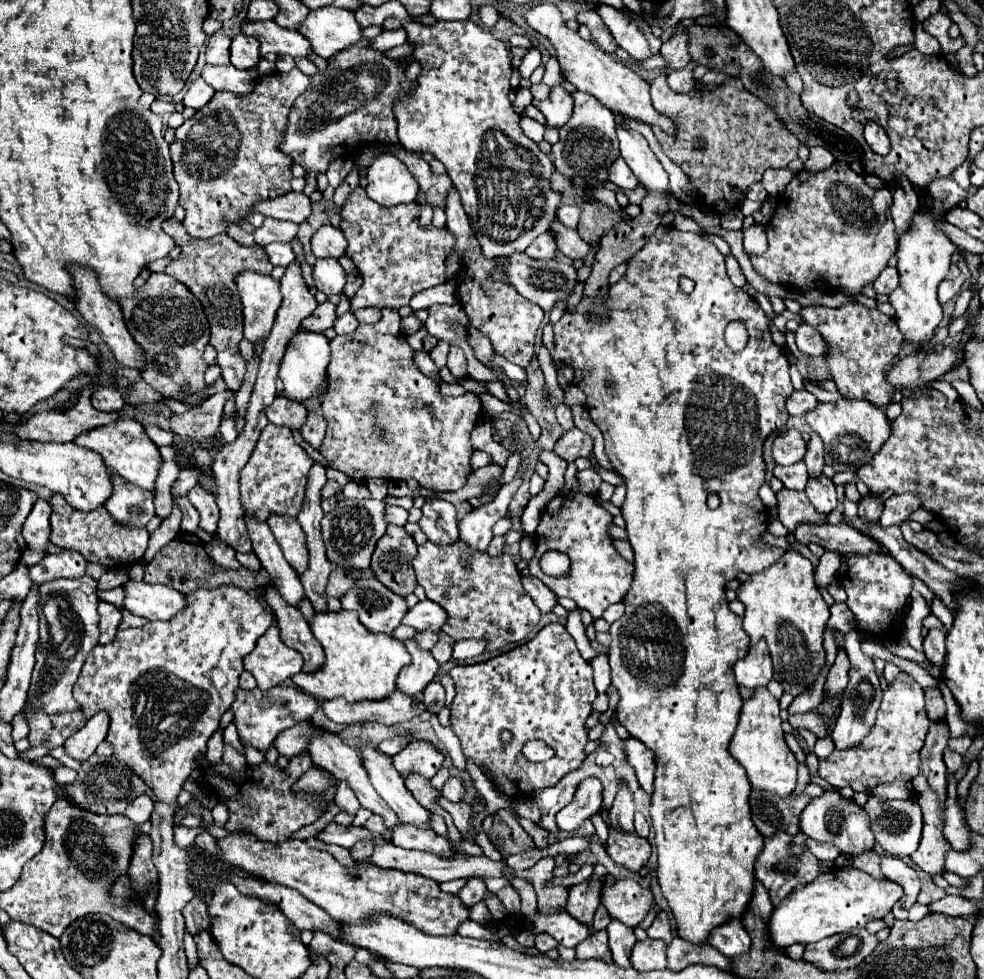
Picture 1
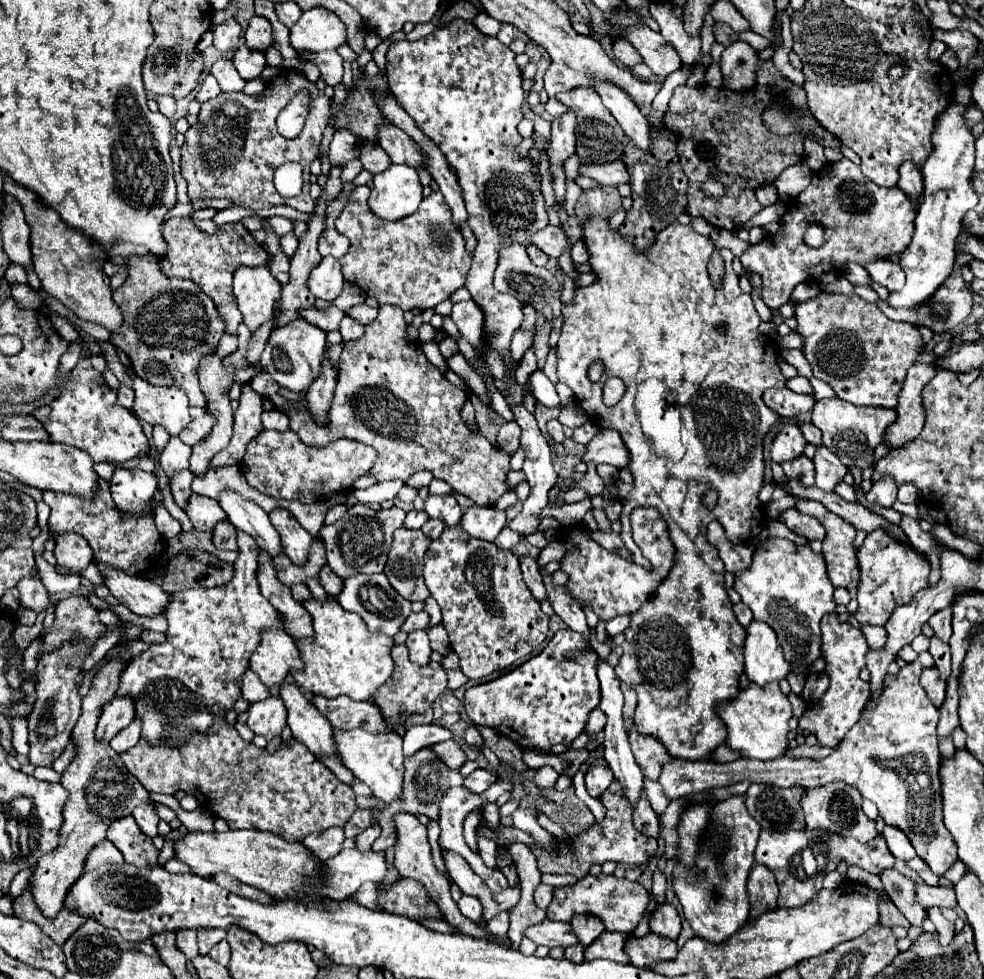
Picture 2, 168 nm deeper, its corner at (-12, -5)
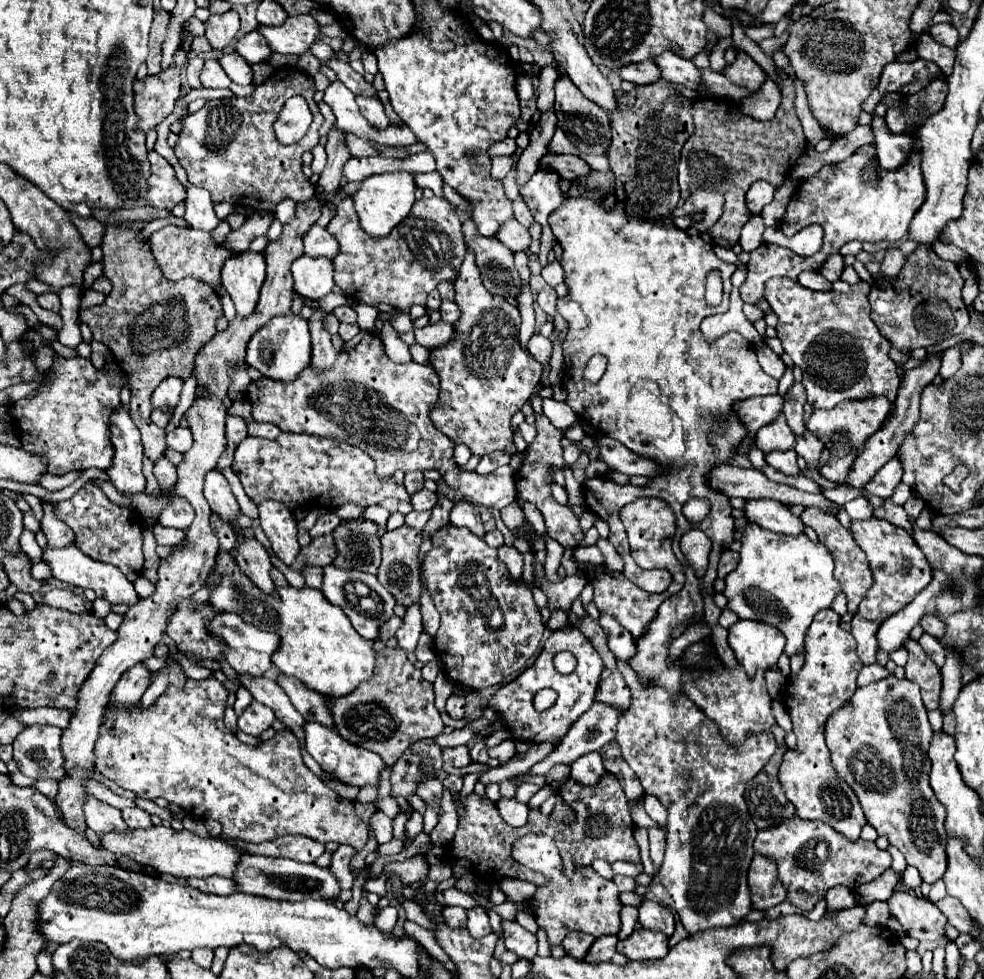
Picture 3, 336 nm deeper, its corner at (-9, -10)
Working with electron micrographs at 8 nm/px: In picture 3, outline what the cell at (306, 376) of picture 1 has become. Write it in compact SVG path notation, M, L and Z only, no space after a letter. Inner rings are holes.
M288 313L282 317L274 317L250 339L246 361L250 367L256 367L264 377L290 383L290 379L296 379L310 365L310 351L312 343L310 343L308 321L302 319L300 315Z

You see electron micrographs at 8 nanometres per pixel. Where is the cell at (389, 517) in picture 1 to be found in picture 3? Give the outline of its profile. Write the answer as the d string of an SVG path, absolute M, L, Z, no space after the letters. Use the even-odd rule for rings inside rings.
M410 511L406 515L406 525L408 527L416 527L416 529L424 529L424 525L426 525L428 519L430 519L428 511Z

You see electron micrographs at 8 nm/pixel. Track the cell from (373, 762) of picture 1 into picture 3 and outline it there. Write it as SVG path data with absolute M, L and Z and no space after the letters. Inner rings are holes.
M308 723L304 731L306 731L306 751L320 763L324 771L328 771L330 775L338 777L342 783L348 785L380 787L380 773L386 769L386 763L378 753L366 751L364 747L354 747L352 743L346 743L346 739L342 739L336 731L326 729L318 723Z

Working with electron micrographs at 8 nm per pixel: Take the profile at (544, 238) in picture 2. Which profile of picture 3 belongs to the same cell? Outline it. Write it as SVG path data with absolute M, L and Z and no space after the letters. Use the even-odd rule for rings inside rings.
M516 219L506 221L498 229L496 239L500 239L512 251L526 251L526 253L530 251L530 243L532 243L532 237L530 237L528 227L522 227Z

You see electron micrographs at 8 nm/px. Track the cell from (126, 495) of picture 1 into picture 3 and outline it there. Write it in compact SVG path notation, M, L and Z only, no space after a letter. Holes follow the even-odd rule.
M122 405L110 419L112 445L114 445L114 463L106 471L112 485L122 495L142 493L146 489L146 477L142 473L142 443L140 431L128 415L128 407Z

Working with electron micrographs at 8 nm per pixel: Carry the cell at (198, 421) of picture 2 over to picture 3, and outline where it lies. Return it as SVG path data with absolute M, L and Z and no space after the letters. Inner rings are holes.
M180 423L168 437L166 437L166 443L168 447L180 451L180 453L186 453L190 447L192 447L192 433L190 429L186 427L186 423Z

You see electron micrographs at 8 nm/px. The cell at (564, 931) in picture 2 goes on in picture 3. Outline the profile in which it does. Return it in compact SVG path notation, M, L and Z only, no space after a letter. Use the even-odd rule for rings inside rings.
M502 921L504 927L504 941L510 951L514 951L518 957L532 959L538 951L536 935L520 927L516 921Z

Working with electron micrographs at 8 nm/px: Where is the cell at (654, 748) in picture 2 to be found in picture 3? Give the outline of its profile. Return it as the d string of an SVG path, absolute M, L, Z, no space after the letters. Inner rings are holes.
M616 660L617 670L622 674L624 681L628 683L628 687L630 687L630 691L632 691L632 705L630 705L630 709L622 715L622 719L618 721L618 733L616 733L616 741L620 743L620 747L622 747L622 757L626 759L626 763L632 767L632 771L638 775L638 779L640 779L640 783L642 783L642 787L644 787L644 791L646 793L652 793L652 795L656 795L666 807L668 807L668 831L666 831L666 855L664 855L664 863L662 863L662 867L660 867L660 871L658 871L658 875L652 879L652 883L650 883L650 891L666 905L666 907L670 907L670 909L674 909L676 911L676 915L680 917L680 921L682 921L682 925L684 925L684 929L690 933L690 935L694 935L694 933L698 933L698 931L704 931L704 929L716 929L716 927L732 927L732 925L736 925L736 923L740 923L750 911L752 911L752 907L750 907L750 891L748 891L748 883L746 883L746 875L748 875L748 867L750 867L750 861L752 861L752 857L754 857L754 851L752 851L752 843L754 843L754 839L756 839L756 825L754 825L754 821L752 821L752 817L750 817L750 813L748 813L748 807L746 807L746 803L744 803L744 787L746 787L746 783L758 773L758 771L762 771L762 767L768 763L768 759L774 755L774 751L776 751L776 741L774 741L774 735L772 733L758 733L758 735L752 735L746 743L742 743L740 747L734 747L734 745L728 745L722 737L720 737L720 733L718 733L718 725L712 721L712 719L708 719L706 715L704 715L704 711L702 709L698 709L686 695L682 695L682 697L678 697L678 699L672 699L662 687L652 687L652 689L640 689L638 685L636 685L636 679L634 679L634 671L632 671L631 667L624 663L621 660Z

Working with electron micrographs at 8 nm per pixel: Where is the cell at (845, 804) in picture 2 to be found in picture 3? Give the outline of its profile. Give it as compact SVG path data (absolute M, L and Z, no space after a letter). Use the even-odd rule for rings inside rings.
M822 609L808 633L806 633L806 661L800 673L788 681L784 693L784 705L790 713L794 733L798 737L798 745L794 751L784 753L784 761L780 765L780 785L784 787L786 799L796 807L796 815L800 819L822 819L822 823L840 831L850 841L860 839L860 831L866 825L862 807L852 791L852 787L842 781L832 763L826 747L826 721L838 707L844 707L858 689L856 675L862 669L862 661L856 655L856 641L850 631L840 627L840 615L832 609Z

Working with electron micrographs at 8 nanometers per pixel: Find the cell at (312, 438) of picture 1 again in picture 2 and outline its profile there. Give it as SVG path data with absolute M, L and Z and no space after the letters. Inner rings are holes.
M325 352L323 362L321 362L321 372L319 372L317 380L307 390L309 408L319 424L325 424L325 420L327 420L327 412L329 412L329 406L333 400L335 382L337 382L337 368L335 368L335 364L329 362L329 356Z

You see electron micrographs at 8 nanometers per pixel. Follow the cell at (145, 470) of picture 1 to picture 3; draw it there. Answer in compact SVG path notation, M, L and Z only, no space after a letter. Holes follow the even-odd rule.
M54 357L52 381L36 397L26 397L12 403L14 427L20 433L22 447L30 453L40 453L48 457L48 473L64 475L74 469L108 469L114 459L114 447L110 443L110 415L120 407L120 369L118 365L106 365L104 371L98 371L92 361L84 357L64 359Z

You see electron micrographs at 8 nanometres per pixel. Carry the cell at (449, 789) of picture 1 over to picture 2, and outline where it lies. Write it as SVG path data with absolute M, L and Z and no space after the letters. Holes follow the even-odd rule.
M477 768L473 774L469 774L469 776L465 778L465 784L463 784L463 786L469 788L471 792L475 792L475 794L481 794L481 792L485 792L491 784L495 784L499 778L501 778L501 774L495 772L495 770Z

